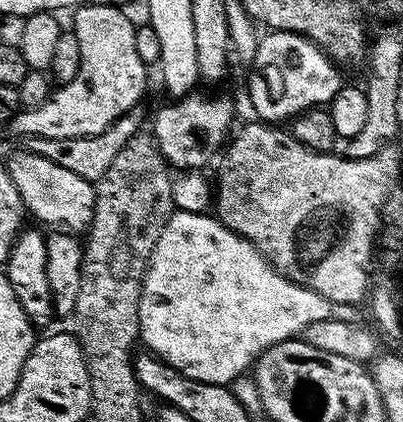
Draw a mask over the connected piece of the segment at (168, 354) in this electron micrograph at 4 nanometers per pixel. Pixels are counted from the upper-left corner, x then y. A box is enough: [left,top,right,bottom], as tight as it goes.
[138,211,358,386]

